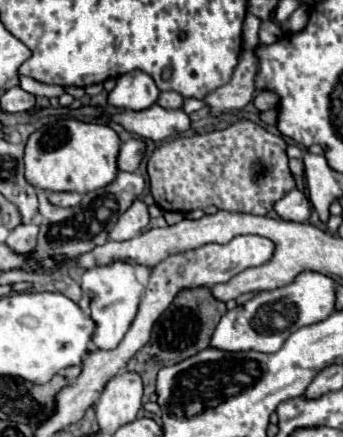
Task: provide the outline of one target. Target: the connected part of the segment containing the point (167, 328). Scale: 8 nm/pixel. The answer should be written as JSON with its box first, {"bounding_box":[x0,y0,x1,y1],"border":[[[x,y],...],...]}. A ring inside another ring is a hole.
{"bounding_box":[125,287,227,403],"border":[[[195,287],[195,289],[185,289],[177,293],[177,299],[173,299],[173,303],[163,311],[163,315],[153,325],[149,343],[141,351],[137,351],[137,355],[133,355],[133,359],[125,367],[127,371],[141,375],[145,385],[143,403],[147,403],[149,397],[155,393],[155,377],[161,367],[189,359],[195,353],[209,347],[209,339],[225,311],[227,311],[225,303],[215,299],[209,287]]]}

